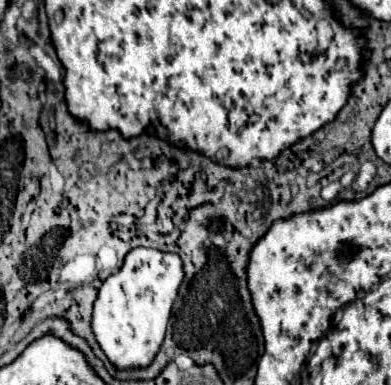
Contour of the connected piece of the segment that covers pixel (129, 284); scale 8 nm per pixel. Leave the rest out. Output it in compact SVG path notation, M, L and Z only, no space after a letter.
M135 248L127 254L121 270L111 274L99 288L93 312L93 332L117 368L135 368L151 364L165 338L165 322L183 280L183 268L177 254L153 248Z

